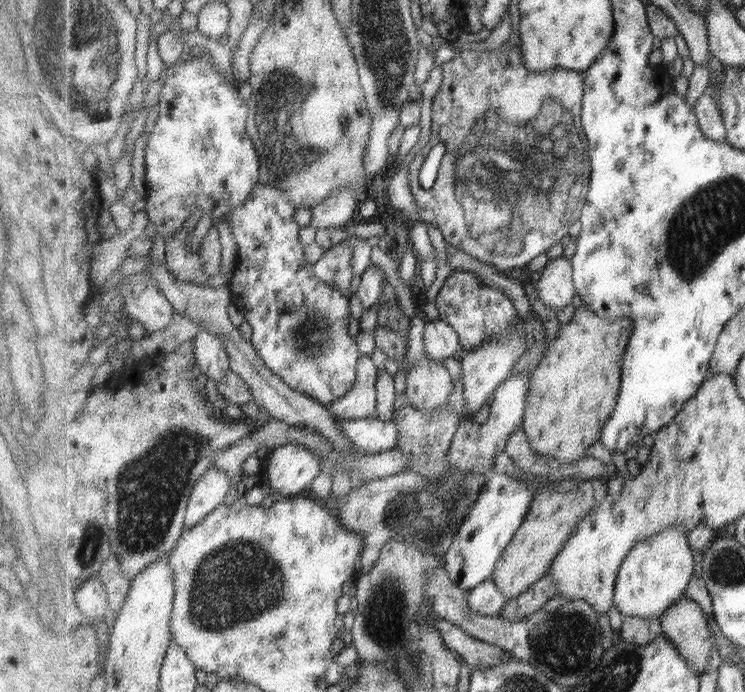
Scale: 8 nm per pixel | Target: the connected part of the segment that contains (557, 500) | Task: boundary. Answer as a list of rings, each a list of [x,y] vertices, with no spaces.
[[[605,479],[585,480],[579,489],[565,493],[555,486],[544,485],[534,494],[533,502],[526,514],[525,522],[519,527],[515,538],[499,559],[492,580],[504,594],[506,600],[517,598],[534,586],[538,580],[549,574],[555,557],[561,554],[575,527],[607,496]]]

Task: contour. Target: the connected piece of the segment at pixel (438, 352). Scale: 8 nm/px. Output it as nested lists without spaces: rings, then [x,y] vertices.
[[[443,318],[425,320],[423,339],[425,354],[436,361],[441,362],[463,352],[459,333]]]

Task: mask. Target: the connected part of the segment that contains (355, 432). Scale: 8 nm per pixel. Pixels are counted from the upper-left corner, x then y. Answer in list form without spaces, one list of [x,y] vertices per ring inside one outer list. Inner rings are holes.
[[[378,418],[341,419],[340,428],[360,452],[387,452],[395,449],[398,443],[398,428],[394,420],[383,422]]]

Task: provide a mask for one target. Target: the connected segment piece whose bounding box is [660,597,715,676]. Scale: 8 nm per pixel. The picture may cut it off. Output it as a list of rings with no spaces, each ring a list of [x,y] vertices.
[[[683,598],[660,618],[662,634],[670,640],[692,670],[702,676],[710,664],[713,636],[704,608],[692,598]]]

